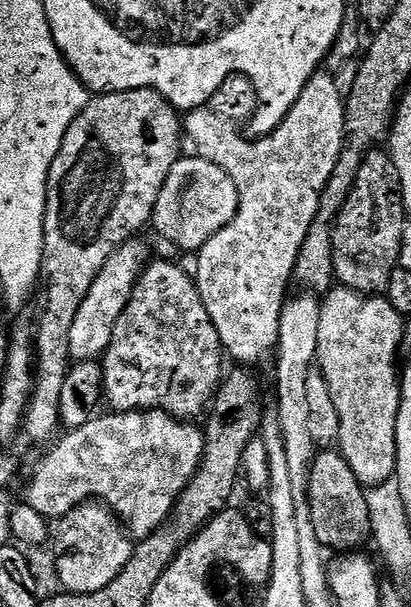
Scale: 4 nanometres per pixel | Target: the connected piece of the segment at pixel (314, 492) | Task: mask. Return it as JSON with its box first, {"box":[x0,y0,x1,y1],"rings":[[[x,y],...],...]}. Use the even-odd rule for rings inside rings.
{"box":[307,450,371,554],"rings":[[[321,450],[309,465],[307,489],[309,521],[319,538],[322,549],[334,548],[337,554],[349,554],[371,536],[371,518],[367,506],[367,492],[355,478],[347,461],[337,450]]]}

